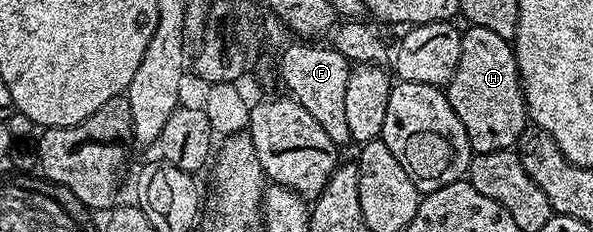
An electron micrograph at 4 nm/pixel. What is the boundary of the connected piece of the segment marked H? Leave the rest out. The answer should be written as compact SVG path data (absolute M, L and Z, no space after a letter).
M468 24L466 28L462 30L457 71L445 87L447 101L465 127L472 154L514 150L521 131L529 124L529 118L512 42L489 31L489 27Z

